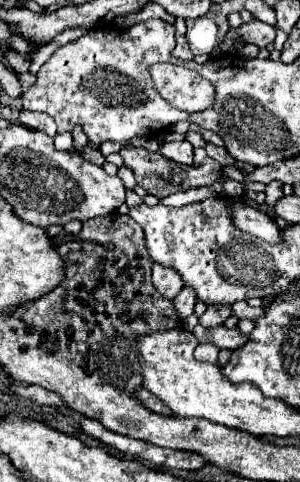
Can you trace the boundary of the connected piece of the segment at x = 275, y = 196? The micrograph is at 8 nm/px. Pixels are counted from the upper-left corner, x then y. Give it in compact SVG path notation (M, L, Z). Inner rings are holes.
M270 182L270 184L266 186L266 190L264 190L264 192L266 192L266 204L268 204L268 206L274 206L274 204L282 198L280 186L282 186L280 182Z

